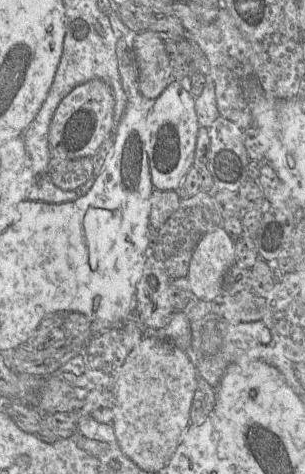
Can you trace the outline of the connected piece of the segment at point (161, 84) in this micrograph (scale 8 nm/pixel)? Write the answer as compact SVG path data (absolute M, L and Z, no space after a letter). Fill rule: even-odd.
M152 31L130 37L137 64L139 91L145 98L156 99L173 80L165 42Z

